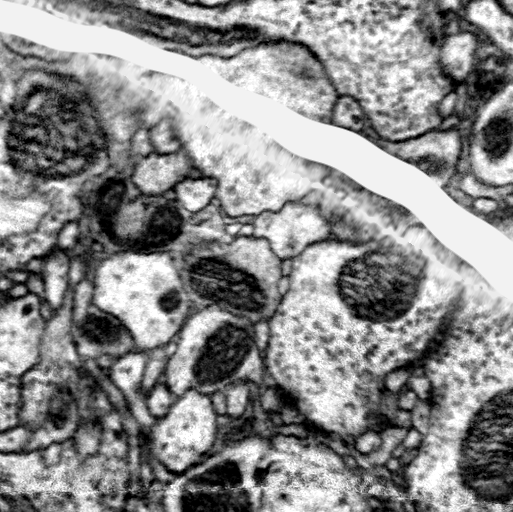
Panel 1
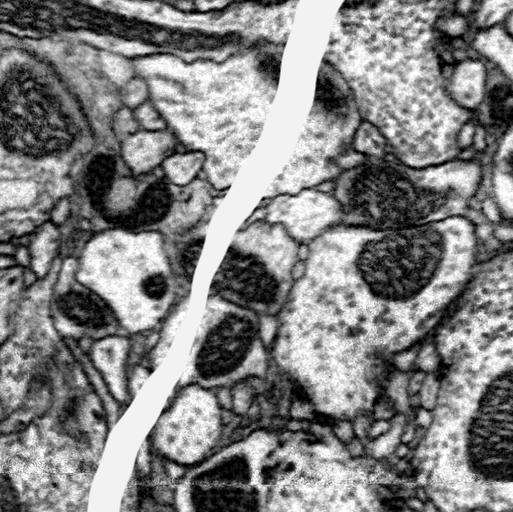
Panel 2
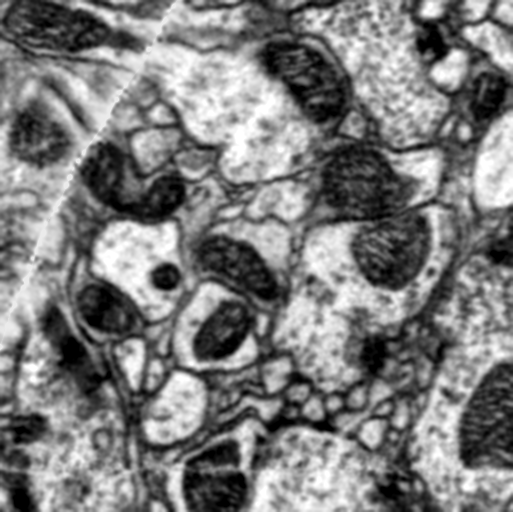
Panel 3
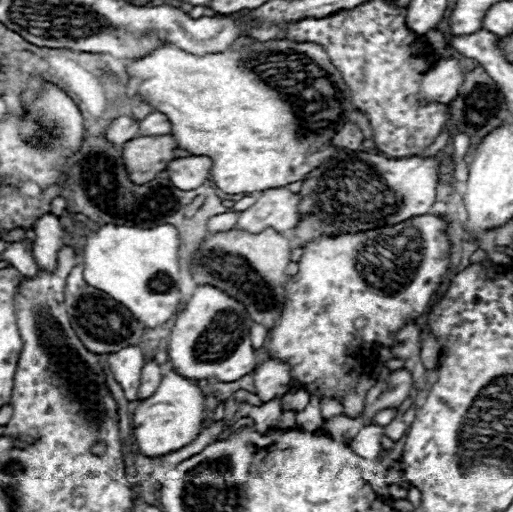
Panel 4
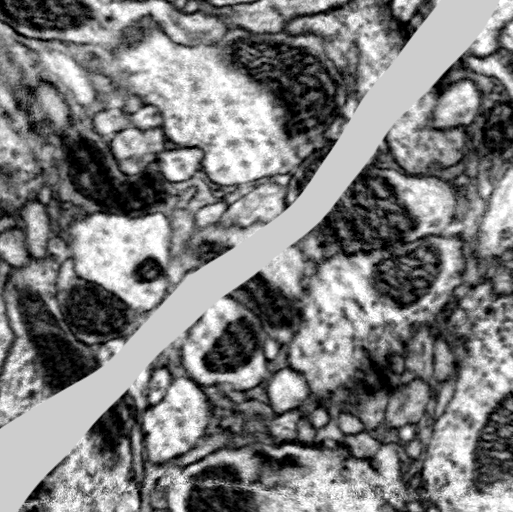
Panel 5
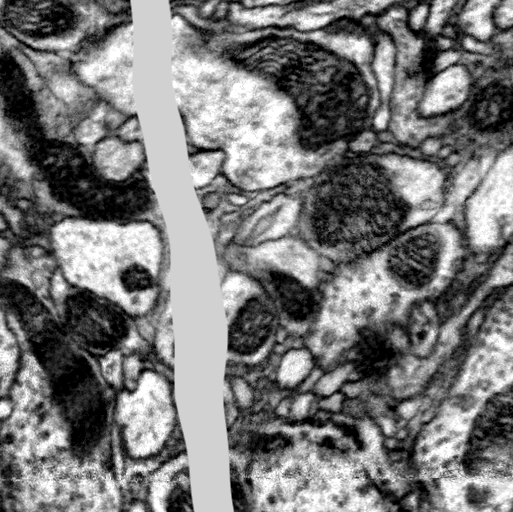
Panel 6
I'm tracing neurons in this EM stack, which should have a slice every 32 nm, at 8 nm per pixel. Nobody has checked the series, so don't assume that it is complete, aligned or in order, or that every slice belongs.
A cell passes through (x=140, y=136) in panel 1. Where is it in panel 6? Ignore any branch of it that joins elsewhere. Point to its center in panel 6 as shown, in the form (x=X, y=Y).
(x=89, y=133)

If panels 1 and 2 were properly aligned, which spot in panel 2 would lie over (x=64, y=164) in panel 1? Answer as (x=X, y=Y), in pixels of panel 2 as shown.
(x=54, y=142)

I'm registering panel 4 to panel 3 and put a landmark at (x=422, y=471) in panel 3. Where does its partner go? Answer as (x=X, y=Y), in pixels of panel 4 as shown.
(x=418, y=480)

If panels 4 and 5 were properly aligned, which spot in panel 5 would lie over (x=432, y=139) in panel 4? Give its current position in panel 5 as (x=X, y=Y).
(x=455, y=160)

